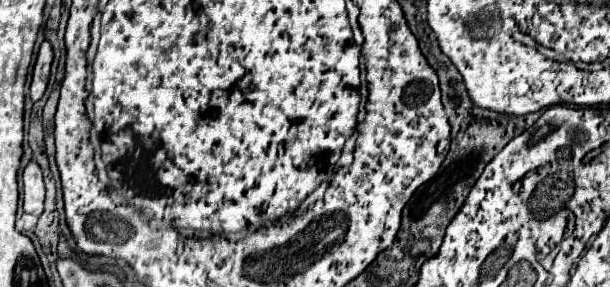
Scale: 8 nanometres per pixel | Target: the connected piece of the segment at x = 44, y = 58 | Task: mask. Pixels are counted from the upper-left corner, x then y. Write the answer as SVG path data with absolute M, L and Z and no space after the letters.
M44 41L40 45L38 51L38 59L34 65L34 73L32 73L32 83L30 83L30 99L36 103L48 85L48 77L50 77L50 65L52 65L52 47L48 41Z

